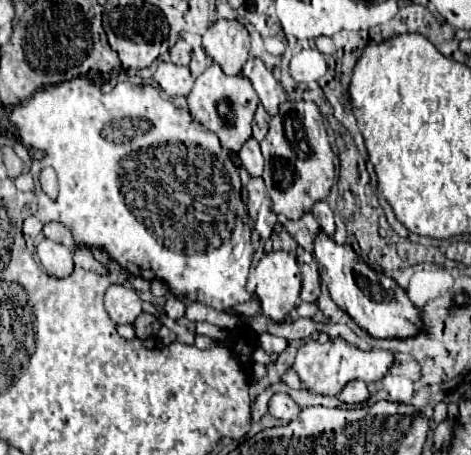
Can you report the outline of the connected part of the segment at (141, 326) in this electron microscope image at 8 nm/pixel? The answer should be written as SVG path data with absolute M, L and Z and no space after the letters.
M141 313L141 315L135 319L133 327L135 327L135 333L137 333L137 337L141 337L141 339L147 339L147 337L153 337L153 335L157 335L157 331L161 329L161 321L159 321L157 317L149 315L149 313Z

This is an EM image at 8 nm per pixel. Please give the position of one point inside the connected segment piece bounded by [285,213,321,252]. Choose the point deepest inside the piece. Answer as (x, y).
(304, 231)

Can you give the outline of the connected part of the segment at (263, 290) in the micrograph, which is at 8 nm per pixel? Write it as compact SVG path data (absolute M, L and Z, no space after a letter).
M273 251L273 253L263 255L263 259L257 263L257 267L249 273L247 291L259 301L265 317L273 319L275 323L285 321L285 317L295 307L299 293L301 293L301 271L299 271L299 263L297 263L295 255L287 253L287 251Z

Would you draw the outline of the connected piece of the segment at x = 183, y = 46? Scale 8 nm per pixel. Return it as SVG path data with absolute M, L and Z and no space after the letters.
M183 39L177 41L169 53L171 53L171 63L175 63L175 65L189 65L189 61L191 61L191 49Z

